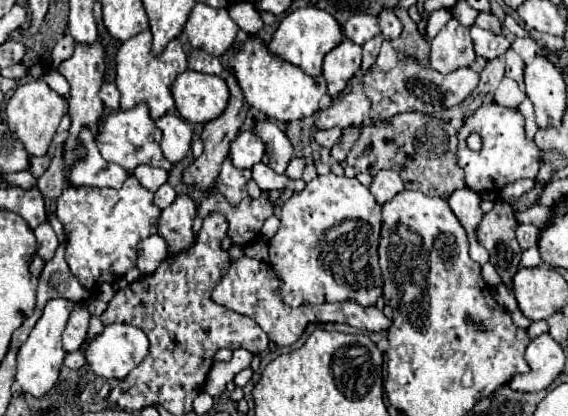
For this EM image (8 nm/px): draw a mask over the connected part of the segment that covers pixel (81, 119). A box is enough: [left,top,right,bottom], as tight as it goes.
[57,40,105,162]

